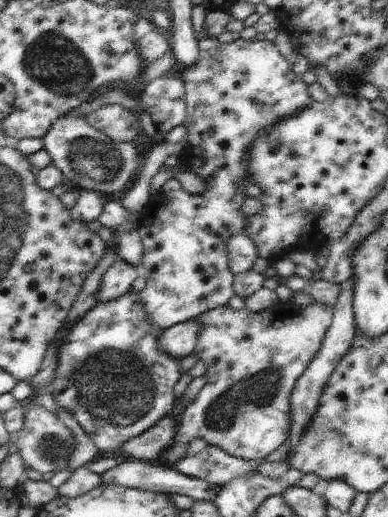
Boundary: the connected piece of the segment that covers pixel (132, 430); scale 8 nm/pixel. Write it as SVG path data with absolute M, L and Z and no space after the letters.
M127 292L119 300L111 300L107 304L95 304L65 336L65 342L57 352L57 368L53 374L53 382L49 390L57 404L63 404L67 412L73 414L77 424L85 430L85 434L93 440L99 452L115 452L119 448L145 434L151 426L155 426L161 418L169 416L175 408L175 382L179 380L179 362L171 356L165 356L157 348L157 338L163 332L157 332L153 324L149 324L149 316L141 308L139 294Z

